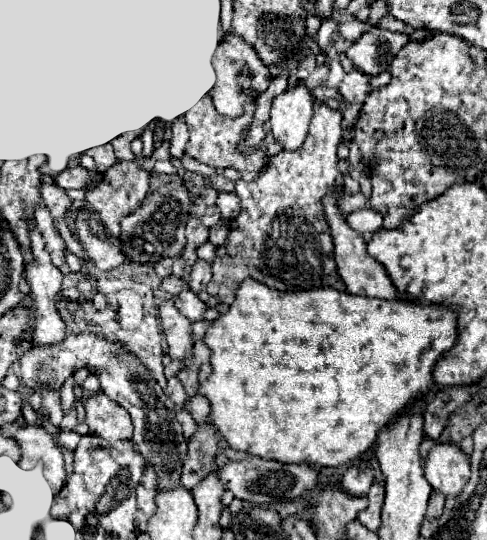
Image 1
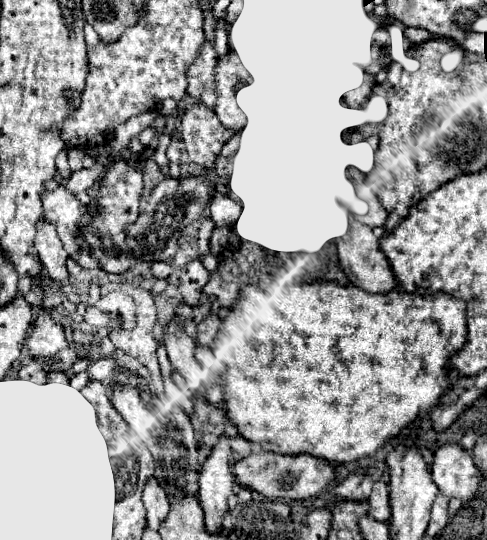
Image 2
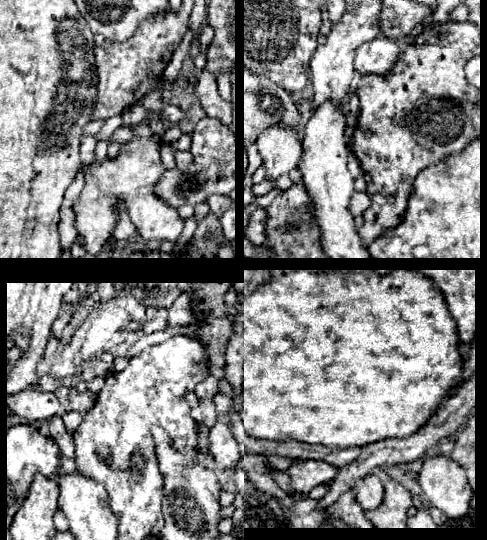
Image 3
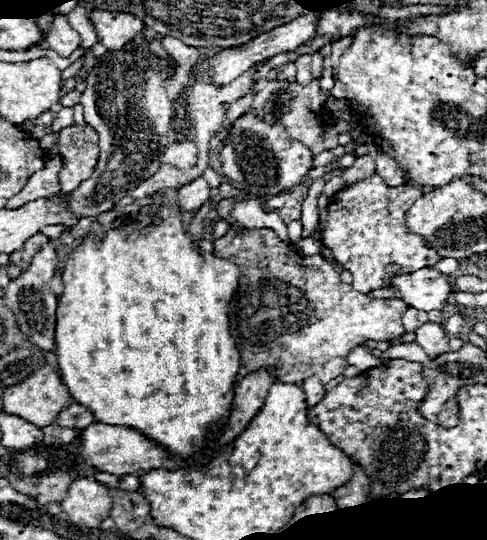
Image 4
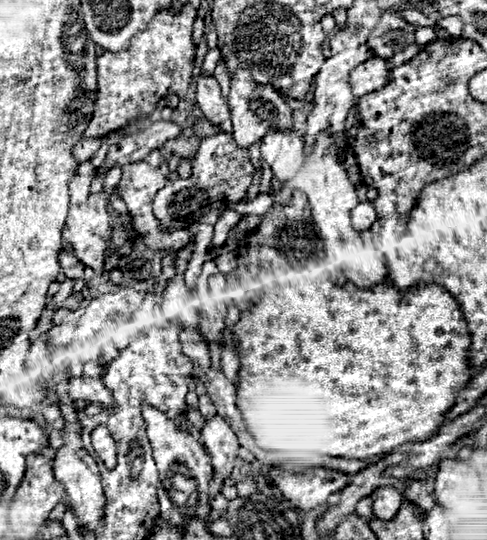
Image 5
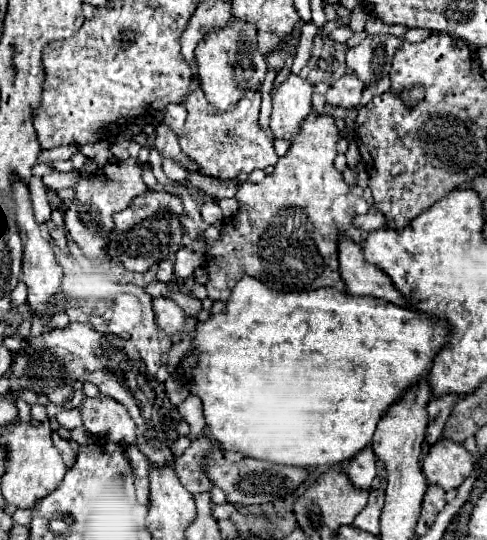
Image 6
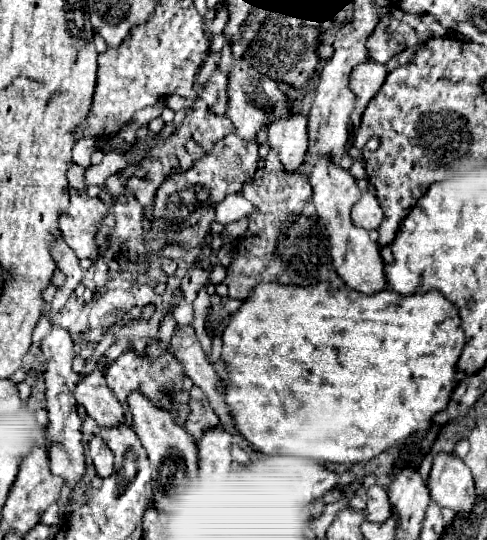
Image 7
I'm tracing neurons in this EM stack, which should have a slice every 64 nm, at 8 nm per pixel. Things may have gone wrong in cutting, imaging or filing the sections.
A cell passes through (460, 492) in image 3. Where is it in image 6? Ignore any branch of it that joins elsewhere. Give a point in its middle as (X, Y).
(449, 465)

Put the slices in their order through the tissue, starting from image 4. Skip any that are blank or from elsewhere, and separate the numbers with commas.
4, 6, 1, 2, 7, 5, 3

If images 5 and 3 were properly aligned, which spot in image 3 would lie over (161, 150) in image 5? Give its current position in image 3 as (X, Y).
(156, 136)

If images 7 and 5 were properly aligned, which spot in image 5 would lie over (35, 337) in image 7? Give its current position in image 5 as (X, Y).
(31, 339)

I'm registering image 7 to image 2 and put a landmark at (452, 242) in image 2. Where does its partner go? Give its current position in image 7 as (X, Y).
(447, 246)

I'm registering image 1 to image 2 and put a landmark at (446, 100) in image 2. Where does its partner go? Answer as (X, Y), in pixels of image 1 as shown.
(449, 94)

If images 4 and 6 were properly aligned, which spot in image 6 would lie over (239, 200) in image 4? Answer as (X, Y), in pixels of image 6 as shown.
(174, 264)

